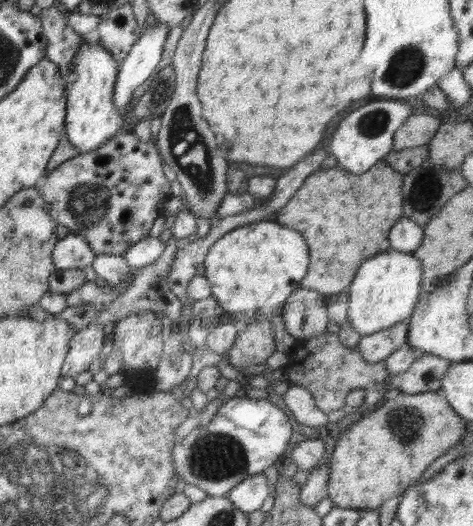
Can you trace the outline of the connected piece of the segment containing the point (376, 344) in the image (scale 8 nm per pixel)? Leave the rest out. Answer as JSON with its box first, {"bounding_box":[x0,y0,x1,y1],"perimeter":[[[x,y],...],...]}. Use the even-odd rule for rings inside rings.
{"bounding_box":[356,320,409,362],"perimeter":[[[404,320],[374,334],[361,335],[356,348],[361,352],[366,362],[383,361],[394,350],[398,350],[407,343],[408,327],[409,324]]]}

